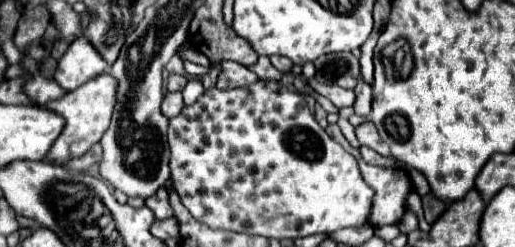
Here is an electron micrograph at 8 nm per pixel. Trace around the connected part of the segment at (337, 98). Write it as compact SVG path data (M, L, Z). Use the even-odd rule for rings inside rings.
M315 79L307 81L319 95L327 97L335 107L353 107L355 105L355 93L349 89L341 89L337 85L323 85Z

